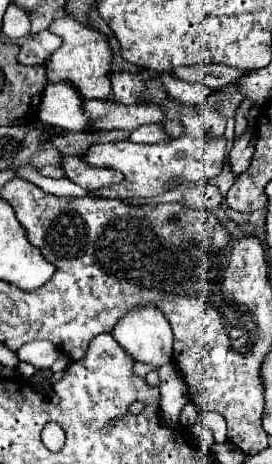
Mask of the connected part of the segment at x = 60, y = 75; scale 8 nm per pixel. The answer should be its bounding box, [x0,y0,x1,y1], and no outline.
[46,16,112,100]

